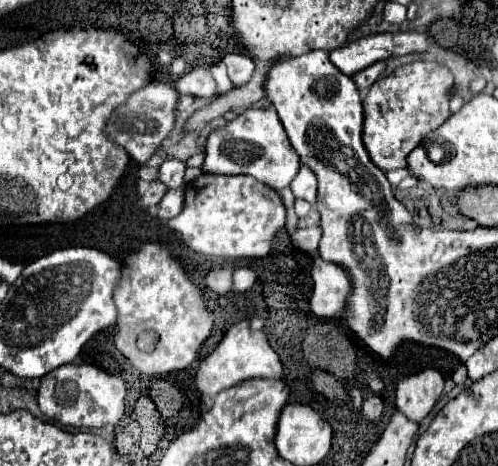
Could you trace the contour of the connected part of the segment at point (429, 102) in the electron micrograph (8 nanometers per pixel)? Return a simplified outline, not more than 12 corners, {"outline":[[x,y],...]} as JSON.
{"outline":[[415,60],[363,100],[363,144],[383,172],[449,116],[453,74]]}

